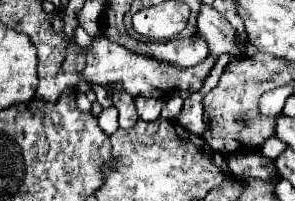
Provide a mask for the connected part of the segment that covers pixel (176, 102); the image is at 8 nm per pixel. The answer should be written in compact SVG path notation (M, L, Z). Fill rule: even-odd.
M171 96L171 98L165 100L165 104L163 104L161 118L177 120L177 116L179 116L179 112L181 112L181 106L183 106L183 98L179 98L179 96Z

